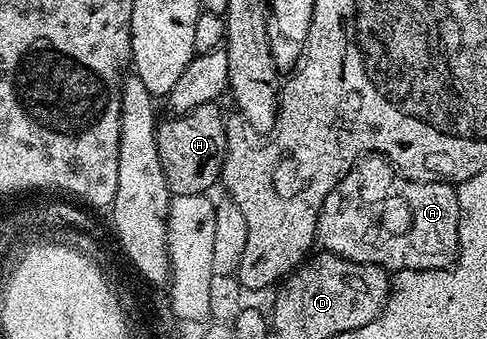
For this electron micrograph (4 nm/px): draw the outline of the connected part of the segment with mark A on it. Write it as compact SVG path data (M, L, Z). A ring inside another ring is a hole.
M368 154L358 160L355 161L355 165L347 171L345 174L345 178L342 180L338 186L335 187L333 198L325 201L323 204L323 211L319 217L319 231L317 233L317 240L320 245L328 252L334 252L337 256L347 256L349 252L350 259L356 260L359 264L376 264L377 266L381 266L382 268L386 268L388 270L394 270L395 272L400 272L401 270L405 270L408 268L409 270L433 270L434 268L449 268L452 264L455 263L455 257L459 255L459 193L456 191L452 185L441 181L441 180L410 180L408 176L403 175L402 172L398 171L394 164L391 163L390 160L378 155L378 154Z

